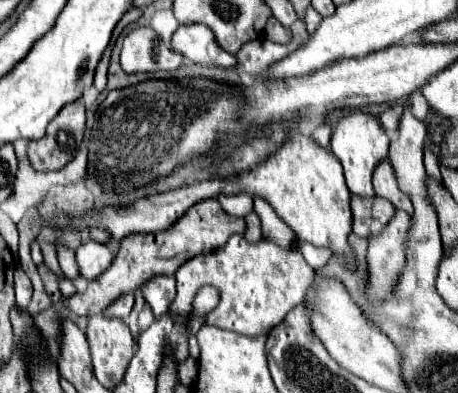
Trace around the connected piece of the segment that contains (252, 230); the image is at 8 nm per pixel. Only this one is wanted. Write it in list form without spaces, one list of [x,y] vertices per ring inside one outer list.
[[[251,211],[251,213],[247,215],[245,223],[247,223],[247,229],[245,229],[247,241],[259,241],[259,239],[261,239],[261,221],[259,221],[257,213]]]

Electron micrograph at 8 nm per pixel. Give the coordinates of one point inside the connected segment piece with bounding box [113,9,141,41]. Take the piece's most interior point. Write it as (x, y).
(132, 15)

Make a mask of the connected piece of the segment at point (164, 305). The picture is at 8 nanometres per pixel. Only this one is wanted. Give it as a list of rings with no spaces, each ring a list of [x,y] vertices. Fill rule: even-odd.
[[[157,275],[147,281],[141,291],[153,311],[153,317],[161,317],[169,311],[169,305],[175,299],[175,279],[171,275]]]

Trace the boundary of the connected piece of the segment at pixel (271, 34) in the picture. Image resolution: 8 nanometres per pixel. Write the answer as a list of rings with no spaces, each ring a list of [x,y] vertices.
[[[271,17],[265,27],[265,37],[275,43],[287,43],[287,41],[291,41],[291,31],[285,29],[275,17]]]

